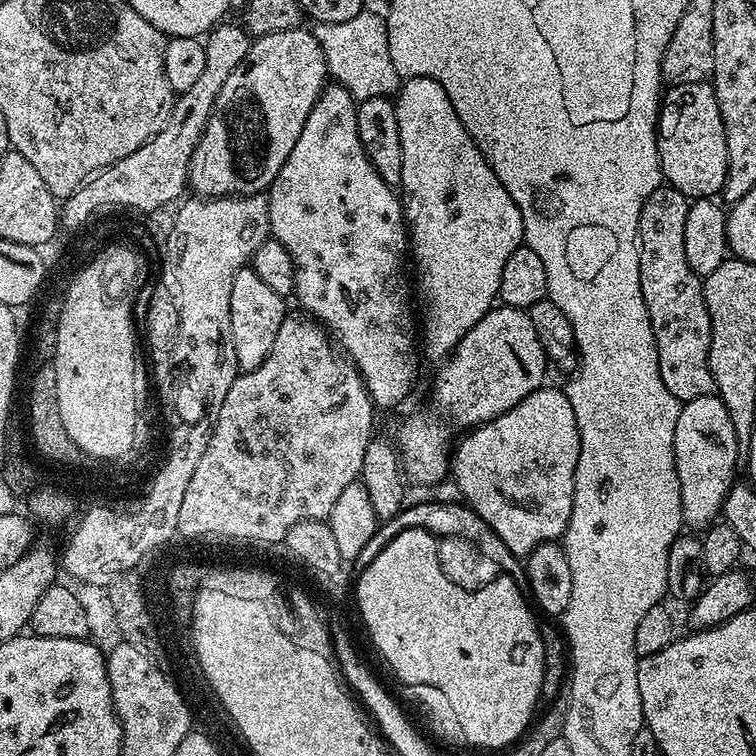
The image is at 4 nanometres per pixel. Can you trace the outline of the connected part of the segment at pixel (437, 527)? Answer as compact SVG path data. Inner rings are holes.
M464 502L459 504L427 503L412 505L409 503L396 516L377 523L374 534L370 538L370 542L366 542L366 547L363 548L362 554L358 554L358 558L350 561L350 568L353 568L353 573L359 574L363 572L366 566L370 566L370 562L374 562L374 558L378 558L378 554L382 554L382 550L386 550L388 543L398 534L405 532L407 528L421 528L429 532L431 536L437 538L456 536L459 539L465 539L466 542L473 543L478 550L482 550L484 554L488 554L497 563L501 573L511 576L512 581L521 590L527 589L528 574L525 565L510 551L506 546L506 542L502 542L502 538L498 538L498 534L494 534L492 527L474 509L468 507L467 503Z

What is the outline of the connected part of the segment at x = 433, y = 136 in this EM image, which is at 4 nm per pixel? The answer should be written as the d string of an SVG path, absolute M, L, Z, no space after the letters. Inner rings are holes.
M410 76L401 83L398 95L395 97L396 113L398 114L398 134L402 138L402 178L399 187L402 189L402 203L404 205L404 219L408 225L408 235L410 237L410 256L416 259L416 276L414 272L414 284L420 287L420 300L418 296L418 308L424 311L424 324L422 320L422 352L435 362L440 362L451 353L452 349L458 346L458 342L484 315L497 303L500 295L500 279L502 278L502 266L506 266L506 258L514 254L516 248L524 244L524 227L522 226L522 214L510 198L506 186L494 174L491 164L482 154L476 139L462 126L462 118L454 110L446 90L434 78L426 76Z

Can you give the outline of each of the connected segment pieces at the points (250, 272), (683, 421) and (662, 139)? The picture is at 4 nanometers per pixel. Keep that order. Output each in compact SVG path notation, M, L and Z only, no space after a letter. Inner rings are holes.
M250 266L242 267L234 274L234 286L230 289L230 334L237 355L240 372L249 372L258 366L270 354L274 338L278 335L278 326L282 326L286 315L285 297L279 296Z
M713 394L687 401L678 414L678 426L674 426L674 462L678 470L678 482L682 494L684 524L692 527L689 529L707 529L721 515L724 500L734 485L732 475L737 475L738 472L737 458L738 438L734 434L734 422L730 420L730 410L721 402L720 397Z
M696 78L691 82L676 82L663 93L656 130L656 145L660 159L660 175L671 187L689 198L712 198L723 193L728 173L728 135L724 129L724 115L711 83Z

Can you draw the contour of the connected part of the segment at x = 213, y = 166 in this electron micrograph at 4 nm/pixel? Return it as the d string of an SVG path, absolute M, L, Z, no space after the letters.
M301 26L290 30L278 30L252 40L252 48L234 74L226 78L214 110L206 122L206 130L188 163L187 187L198 196L255 196L267 193L272 187L282 162L290 158L306 118L320 97L329 79L327 58L312 30Z

